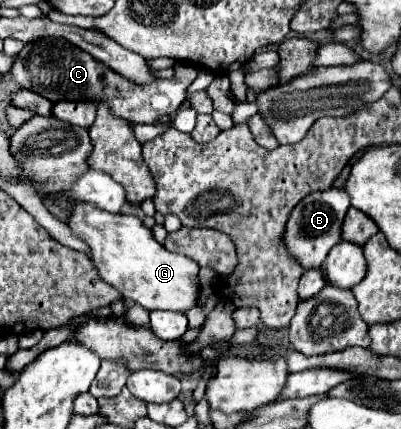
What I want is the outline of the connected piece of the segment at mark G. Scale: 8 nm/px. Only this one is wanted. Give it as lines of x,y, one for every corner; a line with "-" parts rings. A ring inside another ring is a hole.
78,204
70,218
70,230
88,246
94,254
94,264
110,286
114,286
124,298
134,300
146,310
172,310
186,314
198,302
200,282
198,264
188,256
166,250
156,242
152,232
136,216
110,214
90,204

